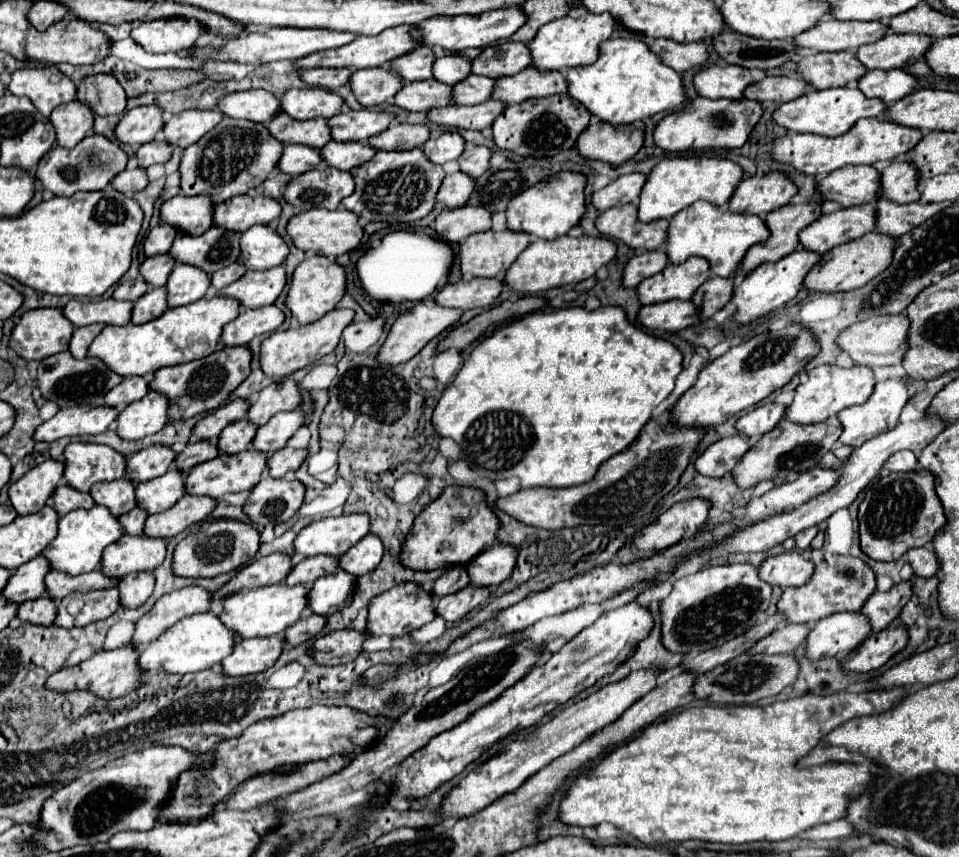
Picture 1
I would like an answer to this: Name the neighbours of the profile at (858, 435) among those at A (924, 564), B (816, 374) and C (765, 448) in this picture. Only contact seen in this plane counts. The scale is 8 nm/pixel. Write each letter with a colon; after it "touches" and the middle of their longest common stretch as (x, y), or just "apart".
A: apart
B: touches (857, 404)
C: touches (840, 426)

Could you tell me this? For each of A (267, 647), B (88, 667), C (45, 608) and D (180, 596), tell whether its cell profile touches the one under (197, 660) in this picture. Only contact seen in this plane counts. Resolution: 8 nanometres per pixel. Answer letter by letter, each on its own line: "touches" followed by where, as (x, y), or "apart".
A: touches (229, 654)
B: touches (138, 664)
C: apart
D: touches (171, 626)

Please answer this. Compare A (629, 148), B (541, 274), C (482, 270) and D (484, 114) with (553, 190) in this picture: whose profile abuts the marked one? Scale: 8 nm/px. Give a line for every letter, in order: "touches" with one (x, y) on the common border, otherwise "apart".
A: apart
B: touches (551, 239)
C: touches (520, 231)
D: apart

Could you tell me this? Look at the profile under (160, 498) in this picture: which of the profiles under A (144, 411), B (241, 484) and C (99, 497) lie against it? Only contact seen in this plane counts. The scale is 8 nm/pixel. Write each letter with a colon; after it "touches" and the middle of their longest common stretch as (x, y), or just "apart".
A: apart
B: touches (184, 485)
C: touches (134, 494)

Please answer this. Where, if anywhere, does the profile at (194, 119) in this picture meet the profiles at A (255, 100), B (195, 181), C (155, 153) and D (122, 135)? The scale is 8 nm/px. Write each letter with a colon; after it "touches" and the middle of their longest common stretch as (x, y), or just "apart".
A: touches (219, 111)
B: touches (204, 134)
C: touches (166, 141)
D: touches (162, 126)

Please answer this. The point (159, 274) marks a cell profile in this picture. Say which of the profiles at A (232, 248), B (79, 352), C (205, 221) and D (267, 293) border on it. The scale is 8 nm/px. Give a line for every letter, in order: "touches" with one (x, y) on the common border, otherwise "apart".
A: touches (172, 258)
B: apart
C: apart
D: apart

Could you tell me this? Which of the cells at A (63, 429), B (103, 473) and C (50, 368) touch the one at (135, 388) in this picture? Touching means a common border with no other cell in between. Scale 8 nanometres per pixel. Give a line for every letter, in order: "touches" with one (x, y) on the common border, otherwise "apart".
A: touches (112, 406)
B: apart
C: touches (110, 390)

